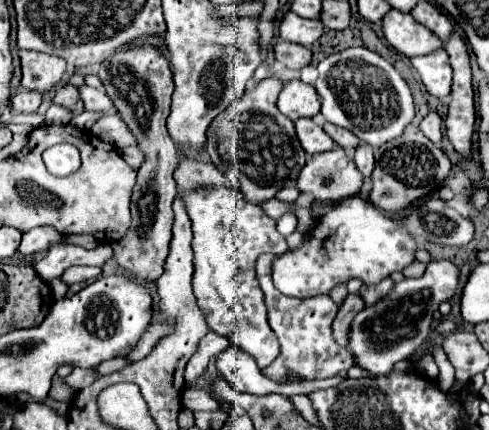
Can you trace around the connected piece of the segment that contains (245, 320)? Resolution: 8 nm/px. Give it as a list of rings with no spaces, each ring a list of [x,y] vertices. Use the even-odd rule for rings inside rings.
[[[224,186],[222,188],[202,188],[202,190],[196,190],[192,194],[186,194],[184,202],[186,202],[186,210],[190,214],[192,230],[194,230],[194,240],[192,240],[194,278],[192,278],[192,286],[194,286],[196,302],[206,316],[208,328],[220,336],[226,336],[232,346],[246,350],[256,360],[258,368],[264,370],[274,362],[280,346],[278,346],[276,334],[270,330],[268,320],[266,320],[264,294],[258,286],[254,266],[256,266],[256,258],[262,252],[286,252],[288,244],[286,244],[284,236],[278,234],[276,220],[266,216],[260,206],[246,202],[242,192],[236,192],[236,190],[230,190]]]

